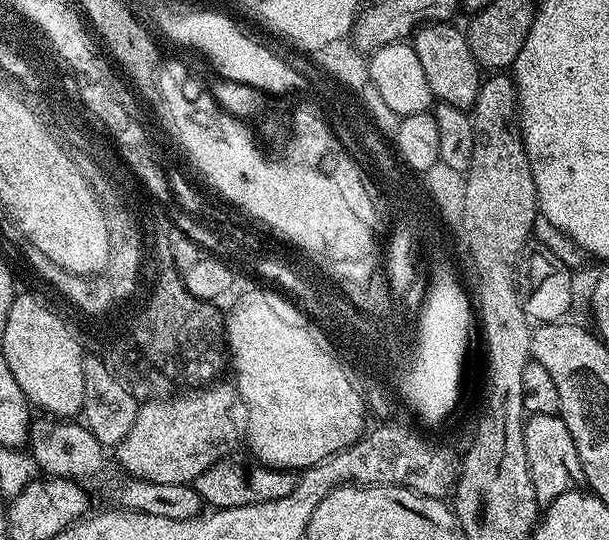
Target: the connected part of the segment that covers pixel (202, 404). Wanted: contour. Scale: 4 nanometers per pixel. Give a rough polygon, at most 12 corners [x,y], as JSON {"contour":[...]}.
{"contour":[[234,391],[143,402],[118,463],[193,484],[240,443]]}

